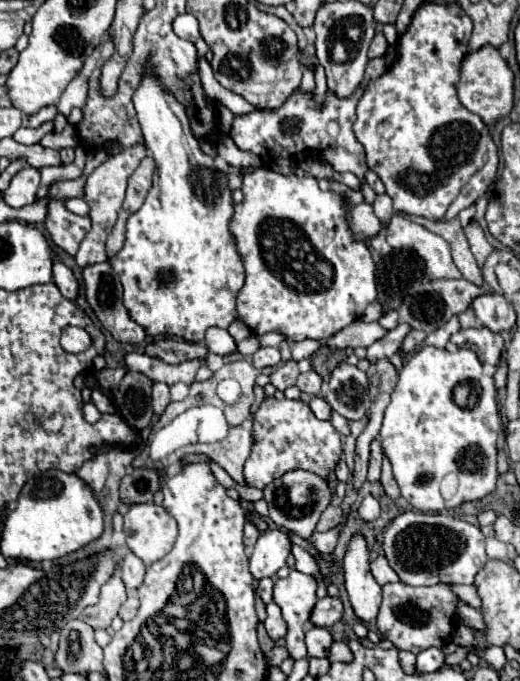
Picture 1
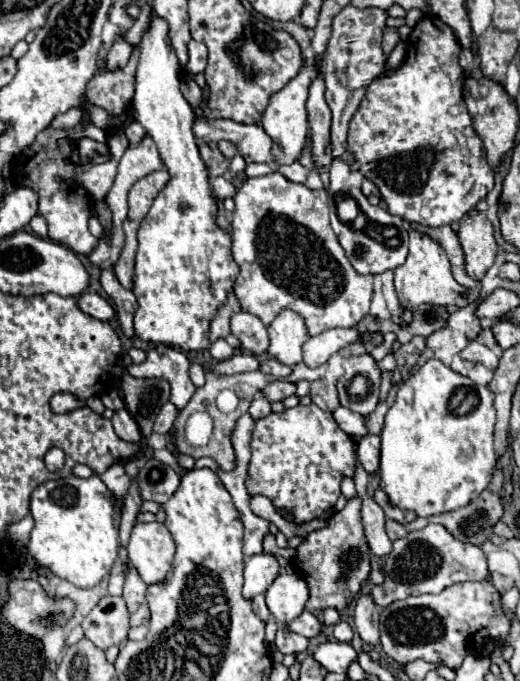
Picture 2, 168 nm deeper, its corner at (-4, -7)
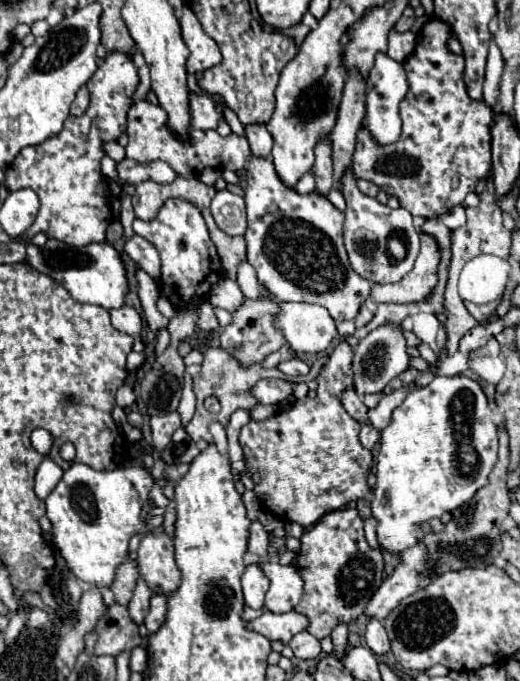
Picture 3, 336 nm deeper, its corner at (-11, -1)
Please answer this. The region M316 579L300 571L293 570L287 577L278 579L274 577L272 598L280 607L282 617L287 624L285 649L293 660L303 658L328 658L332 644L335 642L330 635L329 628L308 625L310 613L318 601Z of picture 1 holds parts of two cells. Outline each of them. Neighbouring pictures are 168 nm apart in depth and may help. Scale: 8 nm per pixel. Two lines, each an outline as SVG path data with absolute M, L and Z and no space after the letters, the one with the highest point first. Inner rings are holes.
M293 570L287 577L278 579L274 577L272 598L274 603L280 607L282 617L287 624L287 635L285 638L285 649L293 660L308 658L305 644L305 630L308 627L310 613L318 601L316 590L316 579L300 571Z
M308 625L305 630L305 644L308 658L328 658L335 642L329 628Z

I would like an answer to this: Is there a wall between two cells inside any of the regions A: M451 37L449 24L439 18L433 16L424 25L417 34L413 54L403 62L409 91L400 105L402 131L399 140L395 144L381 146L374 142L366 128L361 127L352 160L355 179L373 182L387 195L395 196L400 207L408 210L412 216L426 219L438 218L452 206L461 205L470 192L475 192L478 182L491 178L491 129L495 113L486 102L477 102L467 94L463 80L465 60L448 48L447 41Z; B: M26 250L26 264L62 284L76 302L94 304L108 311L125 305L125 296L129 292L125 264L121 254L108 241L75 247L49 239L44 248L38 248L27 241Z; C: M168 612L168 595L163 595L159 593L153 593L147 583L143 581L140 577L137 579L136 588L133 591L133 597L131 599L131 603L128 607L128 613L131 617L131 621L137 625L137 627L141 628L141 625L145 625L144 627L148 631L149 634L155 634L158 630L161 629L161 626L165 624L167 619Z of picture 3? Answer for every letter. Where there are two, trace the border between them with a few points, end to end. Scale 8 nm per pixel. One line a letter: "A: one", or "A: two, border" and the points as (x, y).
A: one
B: one
C: two, border (154, 593), (150, 597), (144, 624)

